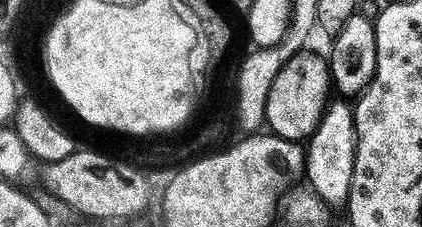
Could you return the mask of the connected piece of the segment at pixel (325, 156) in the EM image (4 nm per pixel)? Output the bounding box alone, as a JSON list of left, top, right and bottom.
[305,100,357,208]

